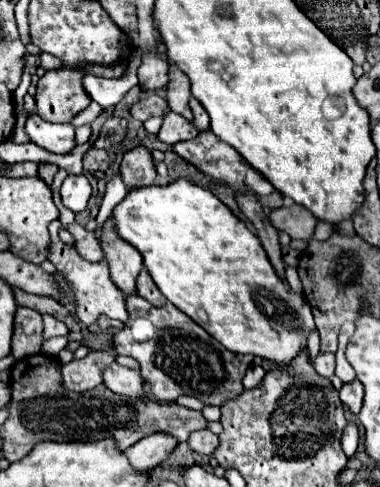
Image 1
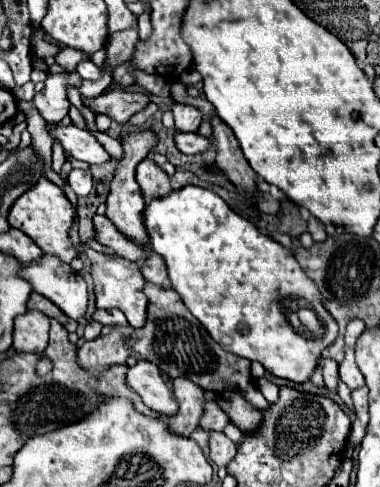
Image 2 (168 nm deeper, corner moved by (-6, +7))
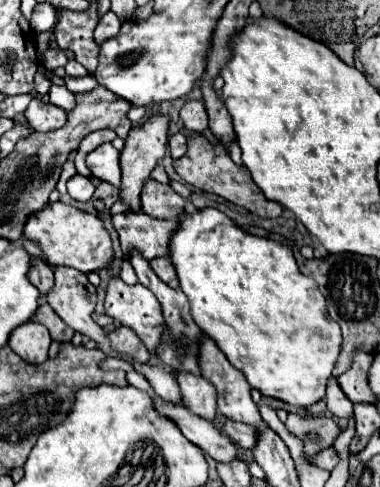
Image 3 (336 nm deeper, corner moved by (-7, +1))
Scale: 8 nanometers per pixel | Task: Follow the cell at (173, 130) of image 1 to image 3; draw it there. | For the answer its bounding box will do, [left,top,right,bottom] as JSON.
[180,101,208,133]

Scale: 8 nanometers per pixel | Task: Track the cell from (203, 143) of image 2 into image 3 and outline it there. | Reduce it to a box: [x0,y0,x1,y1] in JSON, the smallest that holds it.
[168,133,186,159]

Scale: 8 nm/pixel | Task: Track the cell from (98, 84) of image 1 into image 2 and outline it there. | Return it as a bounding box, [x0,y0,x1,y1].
[77,59,101,79]

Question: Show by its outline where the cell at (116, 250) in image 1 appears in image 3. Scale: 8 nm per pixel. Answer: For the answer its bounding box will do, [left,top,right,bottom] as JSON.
[118,117,168,213]

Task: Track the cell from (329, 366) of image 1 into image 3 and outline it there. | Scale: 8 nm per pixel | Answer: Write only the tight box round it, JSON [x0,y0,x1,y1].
[326,377,352,417]

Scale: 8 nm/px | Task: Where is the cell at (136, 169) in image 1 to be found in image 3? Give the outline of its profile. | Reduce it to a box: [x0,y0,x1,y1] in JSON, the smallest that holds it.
[142,179,184,219]

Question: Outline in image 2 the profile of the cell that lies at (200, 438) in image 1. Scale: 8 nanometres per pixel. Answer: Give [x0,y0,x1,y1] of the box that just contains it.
[209,431,237,467]

